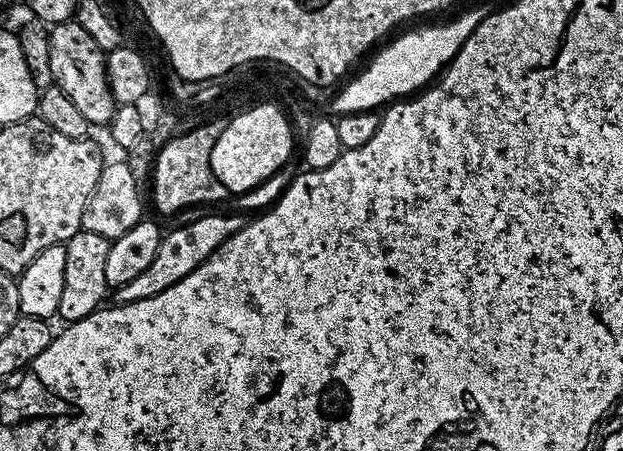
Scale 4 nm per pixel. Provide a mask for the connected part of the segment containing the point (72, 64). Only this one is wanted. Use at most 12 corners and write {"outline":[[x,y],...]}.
{"outline":[[76,22],[50,28],[54,84],[91,125],[116,101],[107,53]]}

